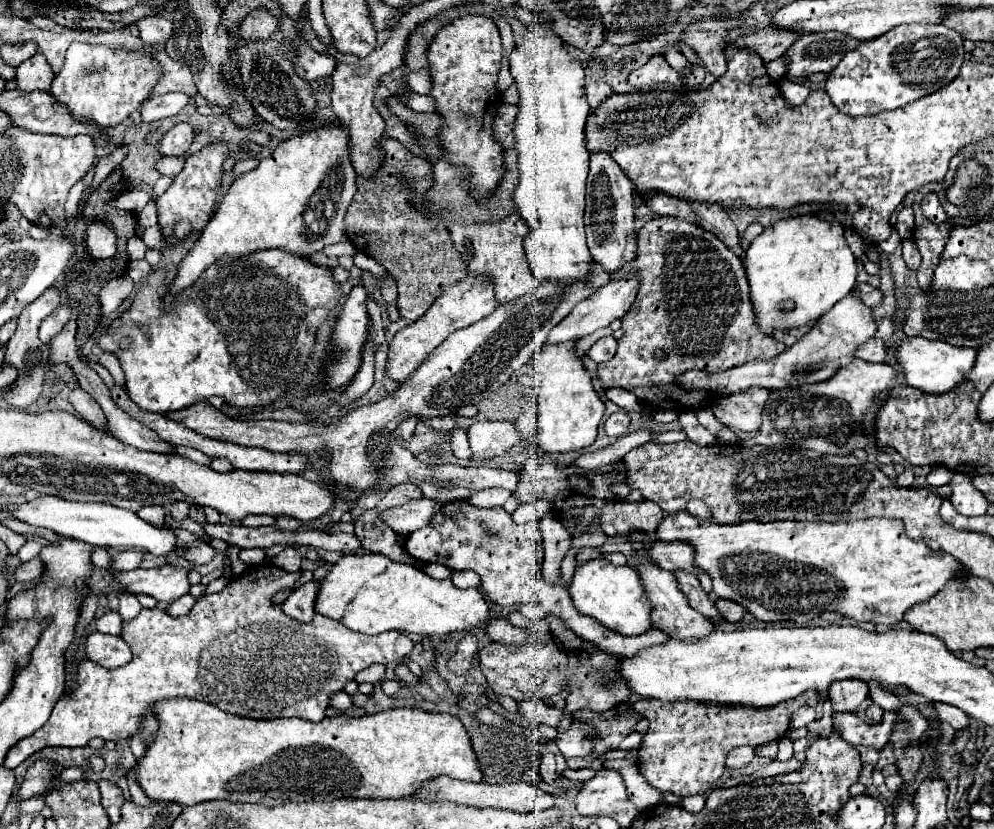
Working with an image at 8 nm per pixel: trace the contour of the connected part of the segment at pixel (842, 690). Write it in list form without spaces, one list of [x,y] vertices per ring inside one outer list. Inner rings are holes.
[[[836,681],[830,685],[830,703],[834,713],[858,711],[868,697],[868,685],[864,681]]]

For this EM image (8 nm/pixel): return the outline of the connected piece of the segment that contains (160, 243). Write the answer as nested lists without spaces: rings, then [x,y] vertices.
[[[150,227],[150,229],[146,229],[142,241],[146,243],[146,247],[154,247],[154,249],[160,249],[160,251],[168,247],[168,245],[164,243],[164,237],[162,237],[162,233],[160,233],[158,227]]]

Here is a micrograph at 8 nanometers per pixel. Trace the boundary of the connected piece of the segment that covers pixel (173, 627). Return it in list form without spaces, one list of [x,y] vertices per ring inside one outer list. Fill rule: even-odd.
[[[272,563],[250,565],[242,575],[232,577],[222,591],[198,599],[186,617],[174,619],[160,607],[152,607],[142,609],[132,621],[122,621],[120,637],[130,647],[132,661],[116,669],[98,669],[94,661],[82,659],[76,667],[76,689],[58,699],[46,725],[42,725],[34,735],[20,739],[6,753],[6,769],[16,769],[22,761],[44,747],[84,747],[92,737],[102,737],[104,741],[130,739],[130,735],[140,729],[146,705],[154,707],[154,703],[174,697],[212,703],[226,713],[250,719],[300,717],[306,721],[322,721],[326,717],[326,707],[330,705],[330,695],[342,691],[356,673],[374,663],[400,663],[402,657],[412,651],[412,641],[398,631],[366,637],[346,629],[338,621],[330,621],[328,617],[316,615],[310,625],[290,621],[290,617],[282,613],[280,605],[272,605],[270,599],[276,591],[292,587],[298,577],[300,573],[288,573]]]

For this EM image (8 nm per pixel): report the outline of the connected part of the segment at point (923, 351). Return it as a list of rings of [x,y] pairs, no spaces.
[[[904,337],[900,345],[896,347],[896,361],[902,365],[906,383],[910,387],[922,389],[926,393],[946,393],[954,389],[954,385],[960,385],[962,377],[972,369],[976,357],[976,349],[966,347],[954,347],[946,341],[930,341],[924,337]]]

